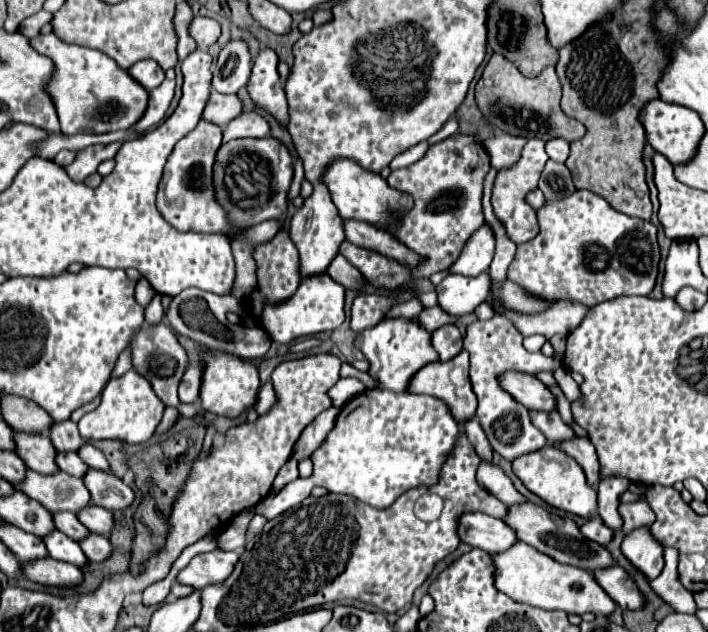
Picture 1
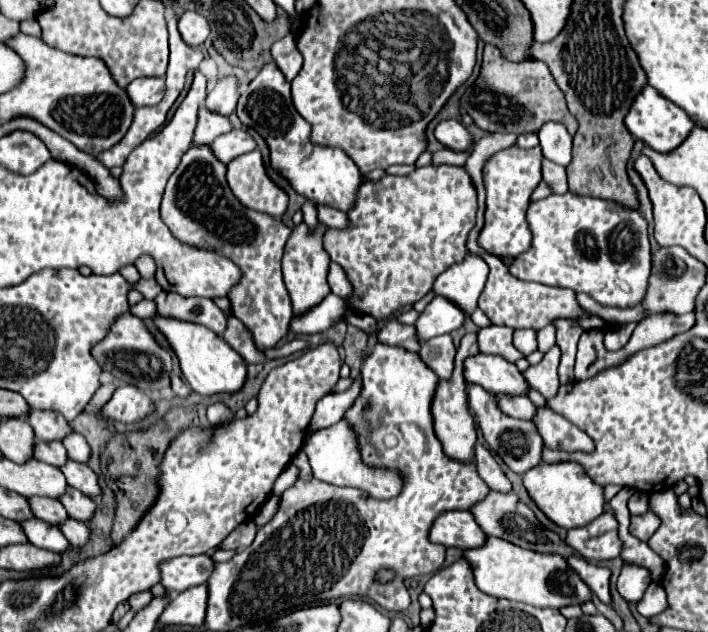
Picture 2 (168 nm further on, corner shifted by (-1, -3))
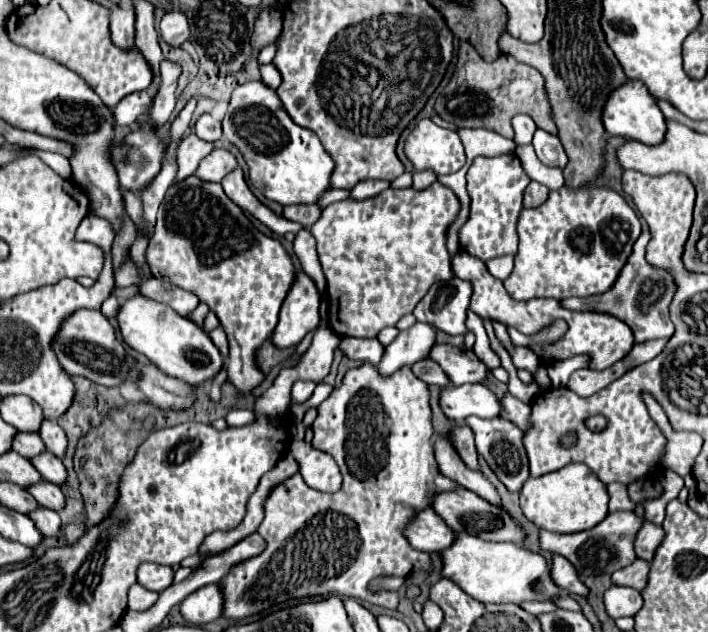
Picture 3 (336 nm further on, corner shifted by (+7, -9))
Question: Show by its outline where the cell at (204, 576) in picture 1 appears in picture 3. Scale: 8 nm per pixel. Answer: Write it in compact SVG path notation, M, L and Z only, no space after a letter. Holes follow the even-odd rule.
M142 562L136 576L138 576L138 584L142 584L148 590L160 592L160 590L166 590L172 584L174 572L172 572L170 566L156 566L156 564Z

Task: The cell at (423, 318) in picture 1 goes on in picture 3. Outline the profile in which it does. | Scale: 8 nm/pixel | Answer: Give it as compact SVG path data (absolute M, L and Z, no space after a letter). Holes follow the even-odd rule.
M342 338L340 346L344 356L348 356L350 360L360 360L360 362L368 362L368 364L378 364L382 354L384 354L384 346L376 340L376 338Z

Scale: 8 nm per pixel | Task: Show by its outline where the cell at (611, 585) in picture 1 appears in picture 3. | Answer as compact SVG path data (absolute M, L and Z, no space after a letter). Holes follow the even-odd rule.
M558 554L552 556L550 574L552 574L552 582L556 582L556 586L560 586L562 590L570 594L580 594L580 596L588 594L588 588L580 582L574 566L564 556L558 556Z

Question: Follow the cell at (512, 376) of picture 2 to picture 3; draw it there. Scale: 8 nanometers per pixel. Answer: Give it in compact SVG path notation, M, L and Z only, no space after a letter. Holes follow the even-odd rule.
M450 344L432 346L428 358L440 364L440 368L446 372L446 376L452 380L454 386L482 382L488 372L484 362L480 362L472 350L456 348Z

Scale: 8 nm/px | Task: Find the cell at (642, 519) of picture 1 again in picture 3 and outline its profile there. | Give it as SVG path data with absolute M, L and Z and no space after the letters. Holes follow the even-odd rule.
M644 522L644 526L640 528L638 536L636 536L636 554L646 560L652 562L652 554L656 552L656 546L660 546L660 538L664 538L664 530L652 522Z

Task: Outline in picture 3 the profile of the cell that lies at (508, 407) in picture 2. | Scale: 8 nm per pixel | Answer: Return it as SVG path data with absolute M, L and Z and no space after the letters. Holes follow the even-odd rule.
M464 384L440 390L440 408L446 418L464 422L476 414L480 418L494 418L500 412L500 400L484 384Z

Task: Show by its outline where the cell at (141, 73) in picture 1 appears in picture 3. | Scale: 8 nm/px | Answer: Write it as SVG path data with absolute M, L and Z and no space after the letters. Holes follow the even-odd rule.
M134 92L126 96L114 110L116 124L132 126L142 114L148 112L148 106L152 106L152 98L148 92Z

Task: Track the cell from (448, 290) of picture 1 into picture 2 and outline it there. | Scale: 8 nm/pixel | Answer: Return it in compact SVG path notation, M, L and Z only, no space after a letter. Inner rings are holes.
M436 296L420 314L416 322L416 332L424 342L440 334L450 334L452 330L460 328L464 320L466 320L466 312L460 312L460 308L456 308L456 304L452 304L450 300Z

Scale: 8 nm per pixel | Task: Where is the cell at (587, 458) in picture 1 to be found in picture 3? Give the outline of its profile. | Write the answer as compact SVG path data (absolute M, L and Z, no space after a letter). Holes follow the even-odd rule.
M506 392L504 398L500 398L500 404L502 404L502 410L500 410L502 418L508 418L510 422L514 422L522 430L526 430L530 426L530 422L528 422L530 420L530 404L520 402L510 392Z

